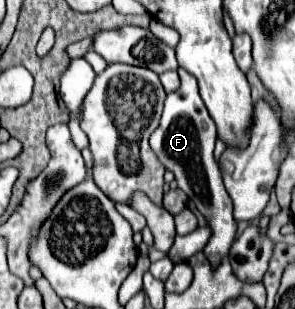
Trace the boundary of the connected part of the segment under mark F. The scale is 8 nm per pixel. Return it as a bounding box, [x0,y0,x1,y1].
[150,68,236,264]

